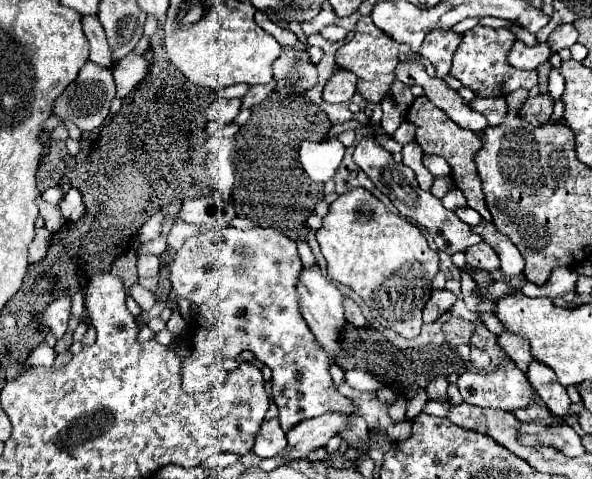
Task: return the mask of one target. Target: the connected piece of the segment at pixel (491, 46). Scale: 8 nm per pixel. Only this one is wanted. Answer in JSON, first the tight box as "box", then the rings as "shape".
{"box":[450,26,538,98],"shape":[[[474,26],[472,30],[468,30],[462,38],[462,44],[458,46],[456,54],[454,54],[454,62],[452,62],[452,70],[450,74],[460,80],[464,86],[470,86],[476,96],[484,96],[484,98],[496,98],[496,96],[506,96],[518,88],[526,88],[530,90],[532,86],[538,84],[538,76],[536,72],[524,72],[524,70],[516,70],[506,62],[508,50],[514,44],[516,36],[506,30],[494,30],[488,26]]]}

